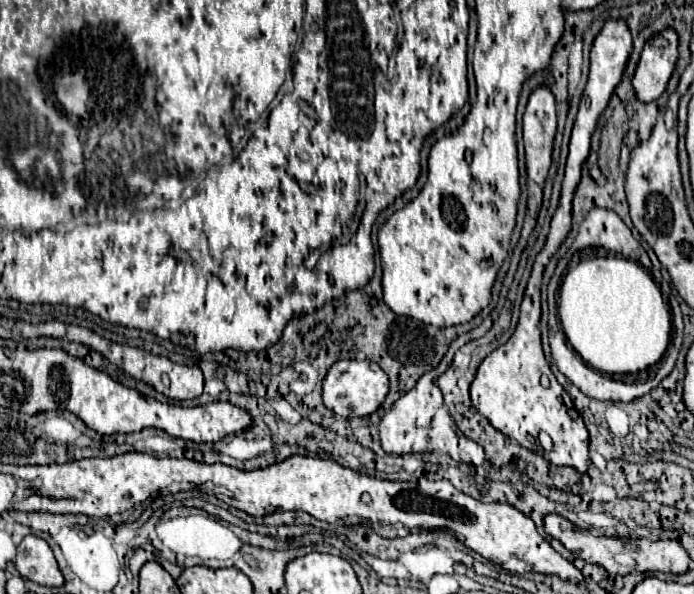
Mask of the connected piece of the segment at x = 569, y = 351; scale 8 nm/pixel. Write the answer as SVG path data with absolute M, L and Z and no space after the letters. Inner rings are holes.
M553 302L549 306L549 344L551 344L551 354L553 354L553 362L557 364L559 372L567 376L567 380L577 386L585 396L595 398L595 400L607 400L607 402L633 402L645 394L649 394L671 370L673 370L673 362L671 360L661 360L659 364L655 364L653 368L647 368L645 374L625 374L625 382L623 380L615 380L613 376L607 376L591 366L587 366L583 362L583 358L567 344L565 332L559 328L559 320L557 320L557 312L553 308Z

